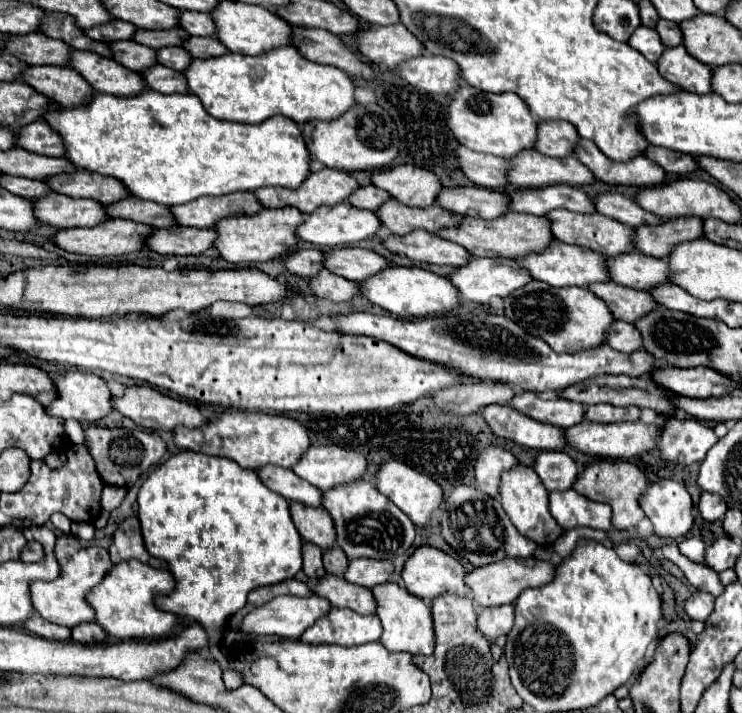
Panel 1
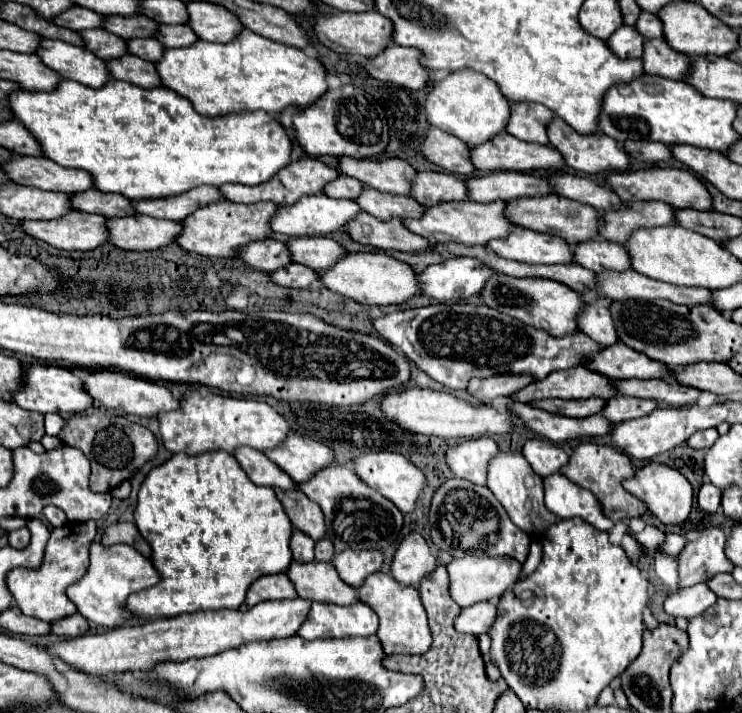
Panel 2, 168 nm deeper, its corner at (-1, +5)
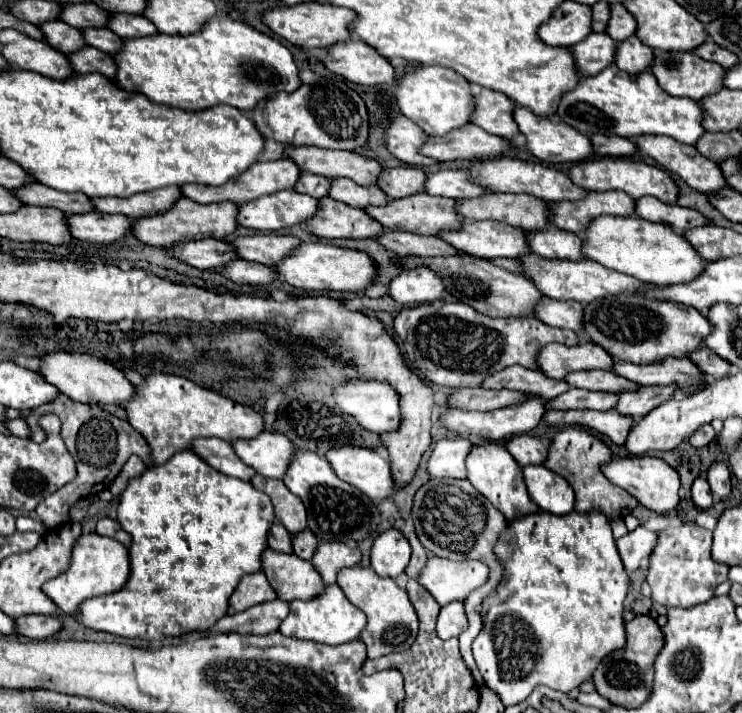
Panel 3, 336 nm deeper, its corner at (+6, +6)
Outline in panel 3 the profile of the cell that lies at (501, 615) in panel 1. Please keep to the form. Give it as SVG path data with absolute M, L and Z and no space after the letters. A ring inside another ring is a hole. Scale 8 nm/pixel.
M451 602L441 608L437 618L437 634L441 640L459 636L467 626L469 620L465 616L465 602Z

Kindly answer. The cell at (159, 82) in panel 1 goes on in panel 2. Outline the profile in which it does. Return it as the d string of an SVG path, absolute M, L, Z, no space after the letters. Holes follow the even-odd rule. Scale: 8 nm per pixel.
M122 55L118 59L106 61L106 69L114 79L122 79L128 83L136 83L140 87L158 87L160 77L156 73L154 63L144 61L134 55Z

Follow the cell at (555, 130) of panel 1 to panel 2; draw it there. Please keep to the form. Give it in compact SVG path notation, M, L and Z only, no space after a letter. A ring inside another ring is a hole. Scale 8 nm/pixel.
M518 101L518 103L512 103L512 117L508 119L506 131L522 141L548 145L546 125L548 125L548 119L552 117L554 113L544 109L544 105Z

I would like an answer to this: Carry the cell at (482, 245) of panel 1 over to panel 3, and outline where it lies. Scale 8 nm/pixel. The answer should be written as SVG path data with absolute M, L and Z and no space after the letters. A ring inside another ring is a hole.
M425 192L401 200L391 200L387 206L373 206L367 208L367 212L385 224L385 228L395 232L413 232L421 236L439 236L441 232L457 232L463 224L463 216L457 214L457 200L455 198L441 198L441 196L429 196Z

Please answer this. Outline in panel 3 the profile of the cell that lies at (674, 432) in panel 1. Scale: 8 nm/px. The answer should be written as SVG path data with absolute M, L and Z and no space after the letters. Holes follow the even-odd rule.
M705 424L705 426L701 426L701 428L689 438L689 442L691 442L691 446L695 446L695 448L703 448L703 446L711 444L713 438L715 438L713 426L711 426L711 424Z

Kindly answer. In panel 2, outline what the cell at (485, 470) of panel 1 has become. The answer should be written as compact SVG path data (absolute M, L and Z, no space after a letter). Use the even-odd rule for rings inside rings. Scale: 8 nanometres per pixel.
M490 437L468 439L446 451L450 471L476 485L486 485L486 465L498 453L498 445Z

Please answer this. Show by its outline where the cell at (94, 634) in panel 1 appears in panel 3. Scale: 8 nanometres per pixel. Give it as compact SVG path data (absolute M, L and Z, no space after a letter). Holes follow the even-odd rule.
M23 616L17 618L17 626L19 634L29 640L47 640L63 628L61 620L55 616Z

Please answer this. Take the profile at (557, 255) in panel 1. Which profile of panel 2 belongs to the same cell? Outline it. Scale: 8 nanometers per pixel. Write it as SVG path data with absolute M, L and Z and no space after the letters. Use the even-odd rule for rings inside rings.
M514 227L512 233L508 233L504 239L488 241L488 247L504 259L520 263L554 265L574 261L572 249L564 239L548 233L536 233L524 227Z

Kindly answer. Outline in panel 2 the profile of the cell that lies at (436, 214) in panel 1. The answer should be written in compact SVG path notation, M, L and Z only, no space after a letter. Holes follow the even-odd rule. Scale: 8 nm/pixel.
M364 187L360 197L356 199L362 211L386 221L390 217L420 217L424 207L412 197L400 197L390 193L380 193L372 187Z

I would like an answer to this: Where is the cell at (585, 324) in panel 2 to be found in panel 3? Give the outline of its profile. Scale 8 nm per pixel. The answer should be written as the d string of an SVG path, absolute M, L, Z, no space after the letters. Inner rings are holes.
M543 298L537 304L537 318L549 326L567 328L573 332L583 332L583 306L579 302L559 302L551 298Z

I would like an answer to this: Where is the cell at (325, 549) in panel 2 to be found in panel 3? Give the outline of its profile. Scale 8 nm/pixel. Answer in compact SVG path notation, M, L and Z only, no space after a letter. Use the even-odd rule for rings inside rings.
M305 530L305 532L297 534L297 536L293 538L293 550L295 550L295 554L297 554L299 558L311 560L311 556L313 556L315 550L317 550L317 538L313 536L313 532Z

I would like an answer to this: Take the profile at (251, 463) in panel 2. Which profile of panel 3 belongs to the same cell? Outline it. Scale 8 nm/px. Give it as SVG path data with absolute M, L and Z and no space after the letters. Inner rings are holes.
M219 438L195 440L193 452L203 456L203 460L209 460L209 466L213 466L215 470L219 470L227 476L249 482L257 474L251 466L247 466L245 462L241 462L241 458L237 458L235 450L231 448L231 442L225 442Z

